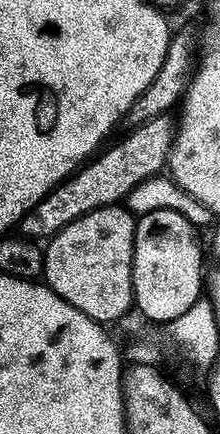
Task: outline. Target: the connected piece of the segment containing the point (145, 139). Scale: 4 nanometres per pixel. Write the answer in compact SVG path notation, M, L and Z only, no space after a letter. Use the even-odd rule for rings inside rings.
M162 114L128 130L130 132L118 144L110 143L104 150L98 151L69 179L52 188L33 209L27 212L19 222L20 235L34 242L48 241L49 237L63 230L63 226L75 222L75 218L91 210L121 204L131 190L139 186L139 182L147 182L147 178L158 175L166 167L169 159L169 147L173 144L175 131L174 117Z

